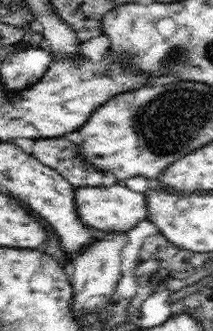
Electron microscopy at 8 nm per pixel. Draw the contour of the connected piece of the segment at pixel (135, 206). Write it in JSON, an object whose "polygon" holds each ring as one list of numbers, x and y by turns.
{"polygon":[[123,183,111,186,78,187,75,190,75,209,80,220,89,228,109,232,127,232,147,217,147,202,144,194,135,193]]}

